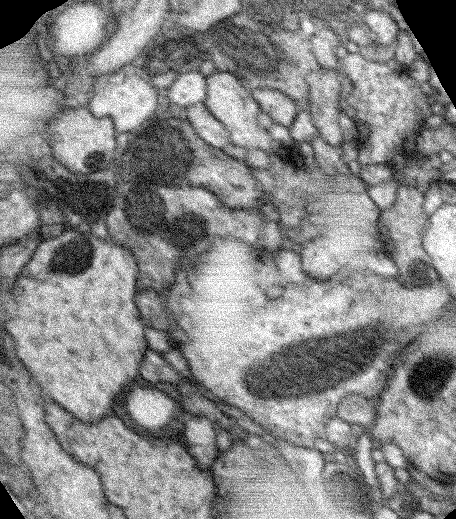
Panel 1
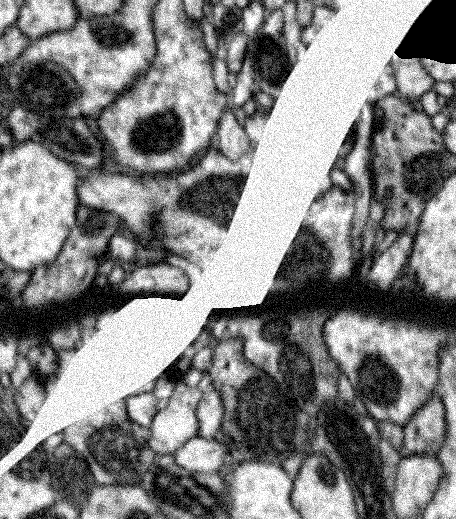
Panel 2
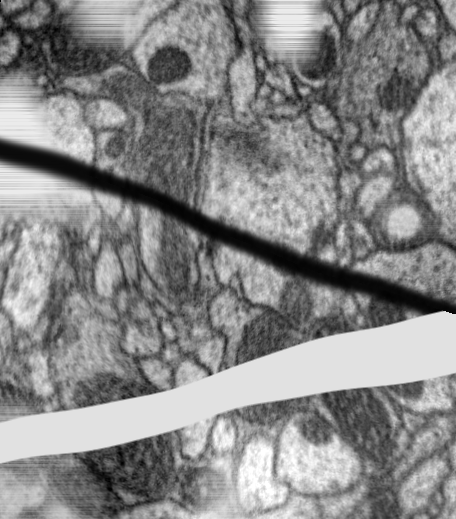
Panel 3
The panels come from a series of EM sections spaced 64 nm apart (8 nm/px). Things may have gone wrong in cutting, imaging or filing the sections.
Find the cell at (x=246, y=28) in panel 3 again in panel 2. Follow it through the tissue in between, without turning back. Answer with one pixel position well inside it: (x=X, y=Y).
(x=210, y=40)

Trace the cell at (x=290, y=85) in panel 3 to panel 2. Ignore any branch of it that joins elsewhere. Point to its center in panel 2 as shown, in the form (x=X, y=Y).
(x=245, y=84)

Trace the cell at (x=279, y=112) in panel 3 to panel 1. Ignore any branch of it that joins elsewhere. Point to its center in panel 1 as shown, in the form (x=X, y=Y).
(x=336, y=432)

